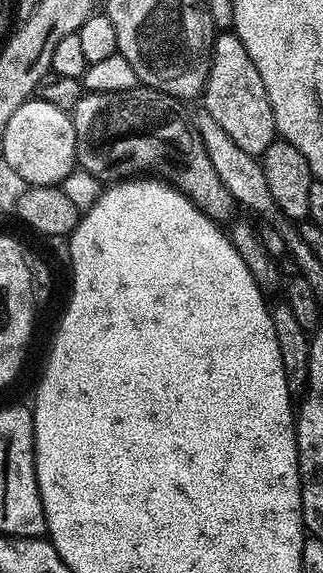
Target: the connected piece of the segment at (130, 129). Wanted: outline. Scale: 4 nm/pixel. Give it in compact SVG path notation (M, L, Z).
M141 85L125 92L84 93L73 111L75 160L78 169L97 176L107 184L131 180L136 176L154 176L181 191L202 214L214 218L220 224L226 224L234 216L235 210L237 211L235 197L221 182L217 168L213 168L213 160L209 158L199 129L195 127L190 117L186 118L179 111L179 106L181 106L180 99Z

